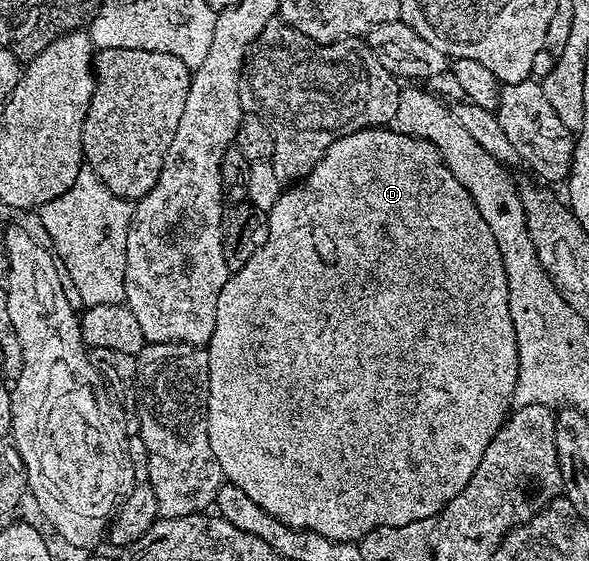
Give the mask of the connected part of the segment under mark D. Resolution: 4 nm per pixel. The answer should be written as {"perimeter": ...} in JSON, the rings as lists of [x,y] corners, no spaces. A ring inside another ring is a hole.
{"perimeter":[[[392,127],[364,129],[331,143],[331,147],[323,155],[323,159],[319,159],[315,168],[302,181],[298,181],[296,185],[282,192],[275,207],[267,210],[267,216],[269,219],[267,239],[261,244],[259,251],[255,251],[255,255],[251,255],[251,259],[243,263],[239,271],[230,273],[227,283],[223,283],[223,291],[219,291],[219,307],[215,311],[215,331],[207,346],[209,354],[207,435],[211,439],[211,451],[215,451],[215,459],[219,459],[222,478],[228,484],[239,487],[243,495],[247,495],[247,499],[259,503],[259,507],[263,507],[267,515],[279,519],[279,523],[287,523],[287,527],[313,531],[315,535],[323,535],[332,541],[357,543],[379,527],[403,527],[407,523],[436,518],[437,514],[445,510],[447,503],[451,503],[451,499],[455,499],[455,495],[459,495],[459,491],[463,491],[463,487],[471,483],[471,475],[475,475],[475,467],[479,467],[479,459],[483,459],[483,451],[487,451],[487,443],[495,439],[499,427],[511,412],[513,392],[517,386],[519,351],[515,343],[515,327],[511,323],[507,271],[503,267],[503,255],[499,255],[499,243],[495,243],[495,235],[491,235],[491,227],[487,227],[483,215],[479,215],[479,207],[475,207],[463,183],[459,183],[459,179],[451,175],[439,151],[418,137],[396,133]]]}

